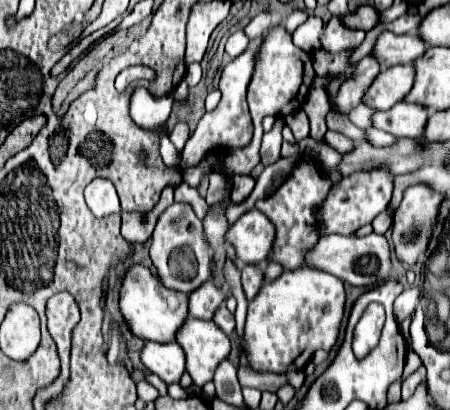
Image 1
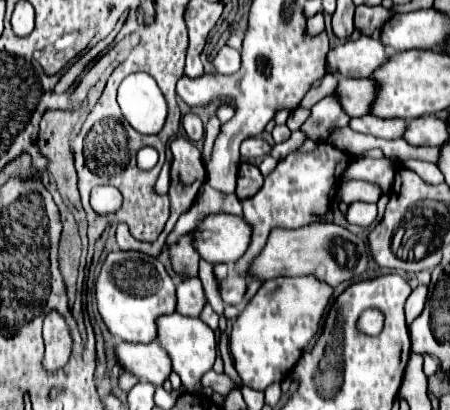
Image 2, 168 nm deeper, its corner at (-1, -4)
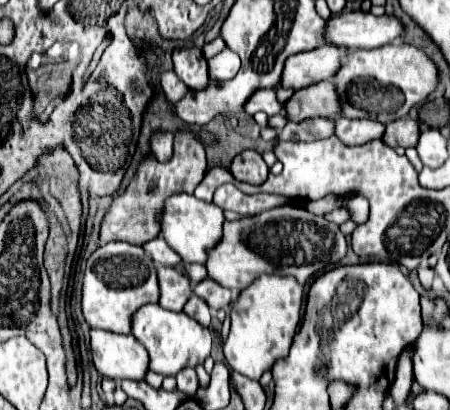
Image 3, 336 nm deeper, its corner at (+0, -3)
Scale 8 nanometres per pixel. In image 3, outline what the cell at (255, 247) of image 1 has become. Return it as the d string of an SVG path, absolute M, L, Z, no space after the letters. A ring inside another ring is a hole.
M172 195L166 203L166 211L162 217L162 237L166 243L188 263L206 263L208 251L214 249L222 241L222 227L226 223L224 211L208 201L196 199L194 195Z

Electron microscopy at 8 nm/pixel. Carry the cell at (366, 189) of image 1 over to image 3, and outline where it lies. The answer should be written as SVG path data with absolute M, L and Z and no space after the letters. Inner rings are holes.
M340 207L340 209L334 209L332 213L328 213L326 219L332 221L332 223L336 223L336 225L342 225L342 223L346 223L346 221L352 219L352 213L350 213L348 207Z

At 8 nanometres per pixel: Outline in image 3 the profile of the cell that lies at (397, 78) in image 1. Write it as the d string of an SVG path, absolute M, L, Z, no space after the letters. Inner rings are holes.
M320 81L298 89L286 103L288 121L304 121L310 117L336 117L340 113L340 97L332 81Z

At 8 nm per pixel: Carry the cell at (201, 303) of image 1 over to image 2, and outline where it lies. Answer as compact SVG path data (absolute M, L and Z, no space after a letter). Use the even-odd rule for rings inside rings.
M199 278L181 280L177 284L177 308L175 312L183 316L199 316L203 304L205 304L205 292Z

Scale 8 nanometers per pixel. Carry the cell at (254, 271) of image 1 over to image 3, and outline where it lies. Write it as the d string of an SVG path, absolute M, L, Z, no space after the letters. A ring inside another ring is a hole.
M210 277L200 281L200 283L196 283L194 295L202 297L210 305L210 309L224 309L224 307L228 307L228 303L232 299L232 291L222 287L220 283L216 283Z

